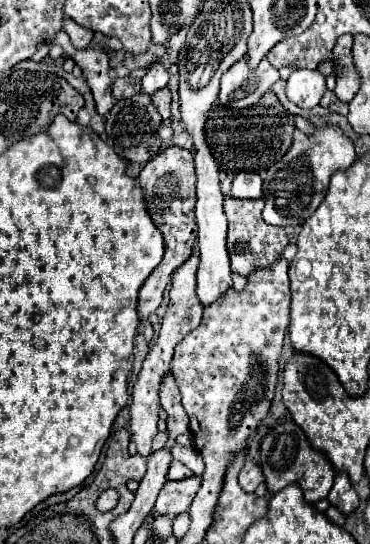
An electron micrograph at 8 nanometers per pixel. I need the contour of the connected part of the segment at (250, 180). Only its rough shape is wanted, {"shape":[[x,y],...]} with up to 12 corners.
{"shape":[[238,173],[230,197],[260,199],[258,173]]}

